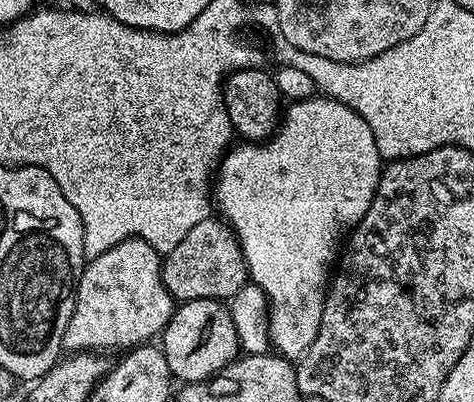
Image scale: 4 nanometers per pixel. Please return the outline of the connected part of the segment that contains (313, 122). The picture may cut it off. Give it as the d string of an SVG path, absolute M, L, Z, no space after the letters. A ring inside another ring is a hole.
M314 94L309 100L298 100L289 103L287 107L283 109L282 119L279 121L278 127L267 140L263 142L240 142L235 146L229 147L228 151L223 153L222 159L219 161L218 167L214 173L214 204L218 209L220 207L219 215L223 217L229 228L231 228L232 233L236 235L237 242L240 243L240 249L244 255L244 261L248 267L248 274L251 283L258 285L261 290L266 294L268 299L268 339L270 341L271 347L275 349L279 355L285 358L299 358L306 354L306 350L314 342L314 338L318 334L318 326L322 322L322 310L324 309L324 298L328 290L328 285L330 283L330 277L334 272L334 265L337 263L338 257L342 252L342 245L345 243L346 237L349 235L351 229L355 228L356 224L361 220L366 214L366 210L370 210L370 202L376 197L376 187L380 184L380 174L382 171L382 161L380 155L378 154L378 146L374 146L374 134L370 130L370 126L366 126L366 121L361 118L354 110L350 110L350 106L346 106L342 102L337 100L331 100L328 96L323 94Z

